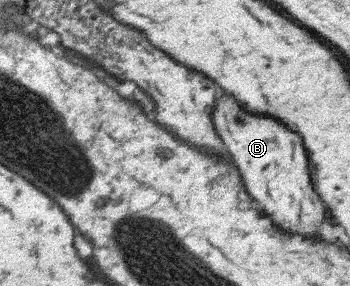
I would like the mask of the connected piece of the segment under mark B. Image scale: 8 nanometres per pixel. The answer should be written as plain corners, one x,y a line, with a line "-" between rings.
226,92
216,98
210,117
216,135
224,143
231,162
242,177
246,191
266,211
266,215
274,219
274,225
282,227
284,231
314,235
316,225
325,216
326,207
310,183
302,139
272,116
248,113
234,96

